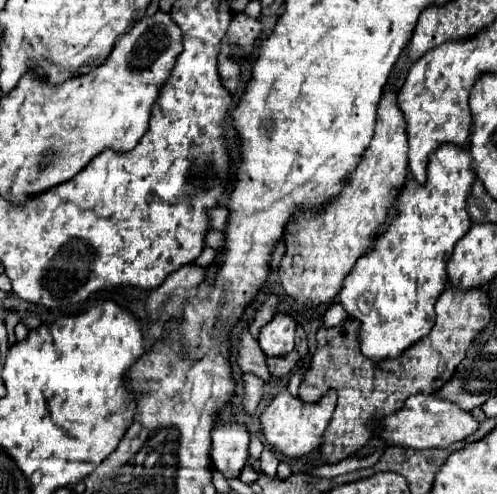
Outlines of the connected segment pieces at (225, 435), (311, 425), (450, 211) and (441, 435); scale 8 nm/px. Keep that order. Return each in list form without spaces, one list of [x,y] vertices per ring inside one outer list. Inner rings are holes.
[[[218,425],[212,431],[212,461],[214,467],[226,477],[240,477],[248,463],[250,435],[242,425]]]
[[[282,389],[270,401],[270,405],[262,411],[262,415],[260,415],[260,431],[264,433],[266,443],[274,451],[282,453],[288,459],[300,459],[306,453],[310,453],[312,449],[322,445],[322,435],[324,435],[324,431],[326,431],[326,427],[328,427],[328,423],[332,419],[334,405],[336,405],[336,391],[328,391],[326,397],[320,399],[320,403],[310,405],[310,403],[304,403],[304,401],[292,397],[286,389]]]
[[[442,145],[436,153],[430,155],[428,161],[428,181],[426,185],[418,185],[408,179],[402,189],[396,205],[398,215],[394,223],[378,237],[374,249],[366,253],[352,273],[346,277],[344,287],[340,291],[340,303],[346,309],[348,317],[360,323],[358,341],[364,357],[380,363],[392,357],[398,357],[406,347],[412,347],[416,341],[426,337],[434,325],[434,305],[440,293],[446,289],[446,263],[454,251],[454,245],[468,233],[472,221],[468,221],[466,213],[466,197],[470,193],[474,171],[470,169],[470,153],[468,147],[452,147]]]
[[[414,395],[400,411],[382,419],[380,439],[394,445],[408,445],[412,449],[448,447],[456,441],[470,437],[474,431],[478,431],[478,427],[480,423],[472,417],[472,413],[452,405],[452,401],[442,401],[436,395]]]

